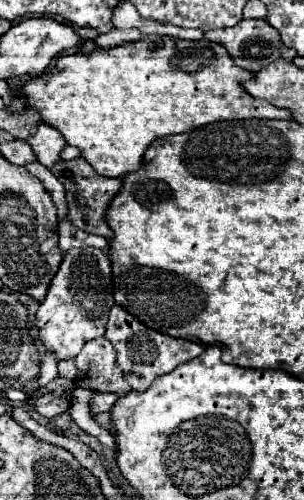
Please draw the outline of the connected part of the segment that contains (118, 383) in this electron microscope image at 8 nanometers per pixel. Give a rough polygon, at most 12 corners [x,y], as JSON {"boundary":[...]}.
{"boundary":[[104,336],[74,358],[76,386],[128,394],[114,346]]}

